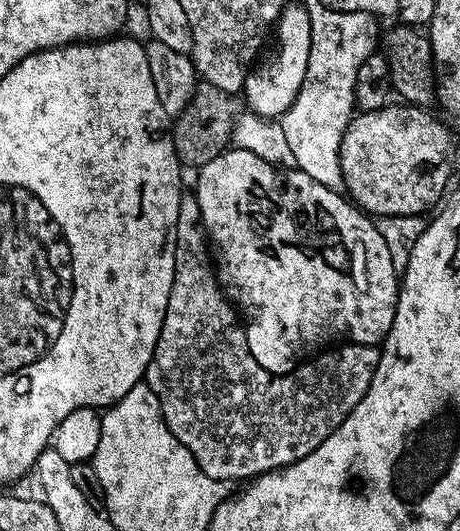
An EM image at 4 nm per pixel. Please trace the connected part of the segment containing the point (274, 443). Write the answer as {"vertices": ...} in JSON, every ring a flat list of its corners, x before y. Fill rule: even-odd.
{"vertices":[[184,194,180,197,178,219,175,223,175,244,168,260,168,277,171,283,166,285,163,309,158,310,162,328,158,334,158,342,152,360,148,363,146,383,150,386,150,390,154,390,154,394,158,398,162,418,166,422,170,434,174,434,174,438,178,438,178,442,182,442,182,446,186,446,186,450,190,450,190,454,198,462,200,469,210,478,229,482,244,479,244,481,247,481,249,478,262,475,263,472,272,472,276,468,284,468,287,464,298,462,302,458,306,458,306,454,318,450,318,446,322,446,322,442,326,442,326,438,330,438,333,430,352,413,354,406,358,406,358,402,362,402,380,361,380,348,371,344,341,343,331,350,321,351,292,372,283,374,273,374,262,370,262,366,258,366,258,362,254,362,254,358,248,349,246,334,243,327,238,323,238,313,232,301,224,295,224,289,220,287,220,281,216,278,216,269,210,259,210,245,204,234,204,223,200,221,198,202,195,195,192,194]]}

